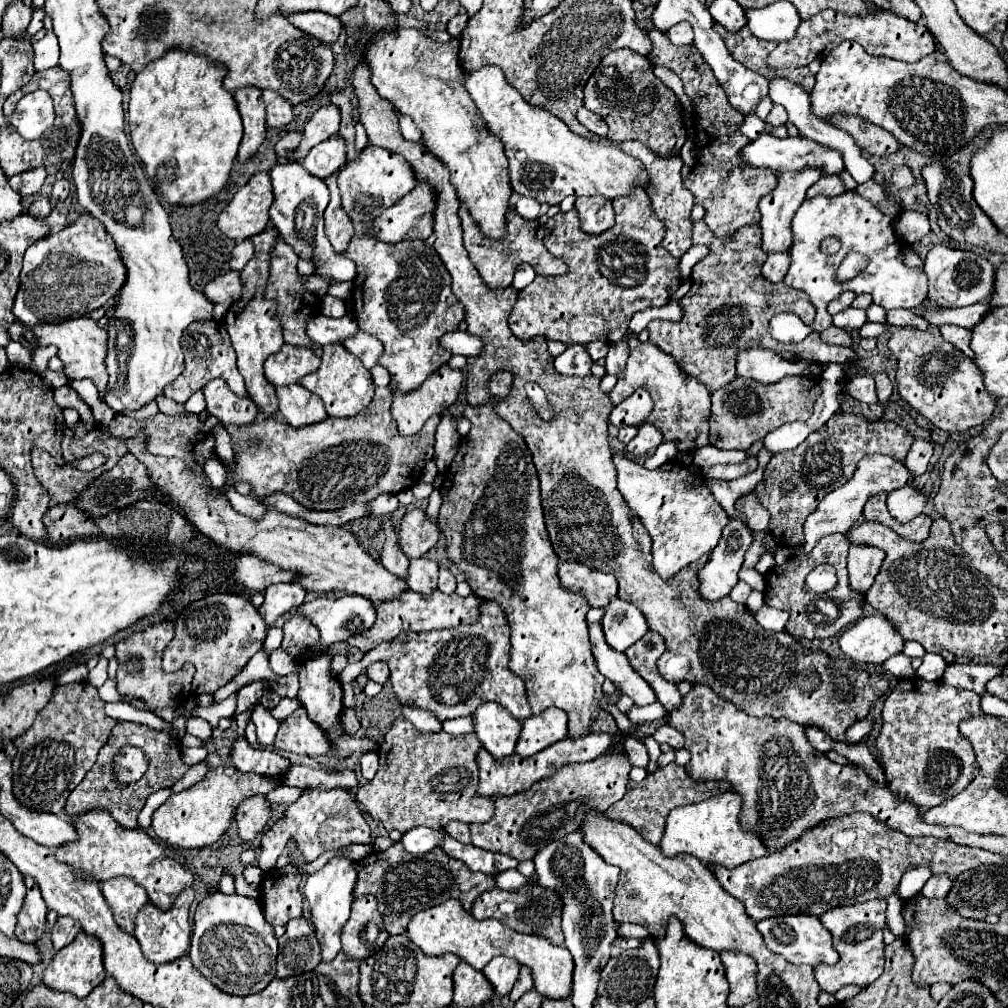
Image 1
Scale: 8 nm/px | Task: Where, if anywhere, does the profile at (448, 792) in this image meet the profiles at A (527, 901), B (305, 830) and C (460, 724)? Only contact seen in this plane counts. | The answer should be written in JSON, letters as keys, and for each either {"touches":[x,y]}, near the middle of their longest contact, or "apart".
{"A":"apart","B":{"touches":[357,802]},"C":{"touches":[455,734]}}

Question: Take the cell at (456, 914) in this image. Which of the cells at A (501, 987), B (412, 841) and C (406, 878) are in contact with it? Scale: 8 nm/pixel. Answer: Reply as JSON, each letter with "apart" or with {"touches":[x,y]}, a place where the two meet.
{"A":{"touches":[501,955]},"B":"apart","C":{"touches":[437,904]}}

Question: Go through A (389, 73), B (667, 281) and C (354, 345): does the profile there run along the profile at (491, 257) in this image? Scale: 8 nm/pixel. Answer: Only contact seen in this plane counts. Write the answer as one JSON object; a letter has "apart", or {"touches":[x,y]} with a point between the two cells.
{"A":{"touches":[480,231]},"B":{"touches":[553,257]},"C":"apart"}

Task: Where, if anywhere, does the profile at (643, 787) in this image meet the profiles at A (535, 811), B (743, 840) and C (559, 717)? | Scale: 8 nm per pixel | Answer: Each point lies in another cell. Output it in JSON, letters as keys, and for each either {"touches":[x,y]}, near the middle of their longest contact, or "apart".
{"A":{"touches":[618,799]},"B":{"touches":[686,805]},"C":"apart"}

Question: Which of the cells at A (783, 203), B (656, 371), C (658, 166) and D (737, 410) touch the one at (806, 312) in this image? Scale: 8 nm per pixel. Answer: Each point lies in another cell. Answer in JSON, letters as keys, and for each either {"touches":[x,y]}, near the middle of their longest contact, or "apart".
{"A":{"touches":[761,239]},"B":{"touches":[679,365]},"C":{"touches":[691,234]},"D":{"touches":[724,385]}}

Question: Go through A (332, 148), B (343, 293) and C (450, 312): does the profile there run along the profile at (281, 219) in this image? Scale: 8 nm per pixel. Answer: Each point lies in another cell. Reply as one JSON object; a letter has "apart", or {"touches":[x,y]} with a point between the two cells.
{"A":{"touches":[309,171]},"B":{"touches":[342,281]},"C":{"touches":[354,264]}}

